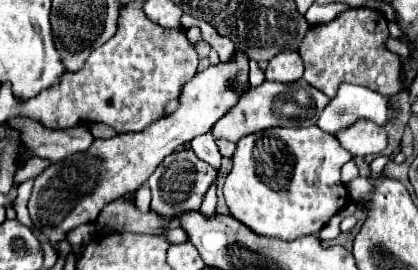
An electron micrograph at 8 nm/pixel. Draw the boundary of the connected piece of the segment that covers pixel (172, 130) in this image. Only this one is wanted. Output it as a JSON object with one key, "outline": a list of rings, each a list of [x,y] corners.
{"outline":[[[235,50],[229,62],[207,66],[203,72],[197,72],[189,82],[185,82],[179,94],[179,108],[173,114],[159,118],[141,132],[117,134],[111,140],[95,140],[89,150],[67,156],[65,160],[45,168],[35,178],[27,206],[33,222],[47,234],[53,246],[79,224],[95,222],[103,206],[125,192],[135,192],[143,186],[165,156],[209,132],[213,124],[239,102],[241,92],[235,90],[233,84],[249,84],[249,56],[243,50]]]}

